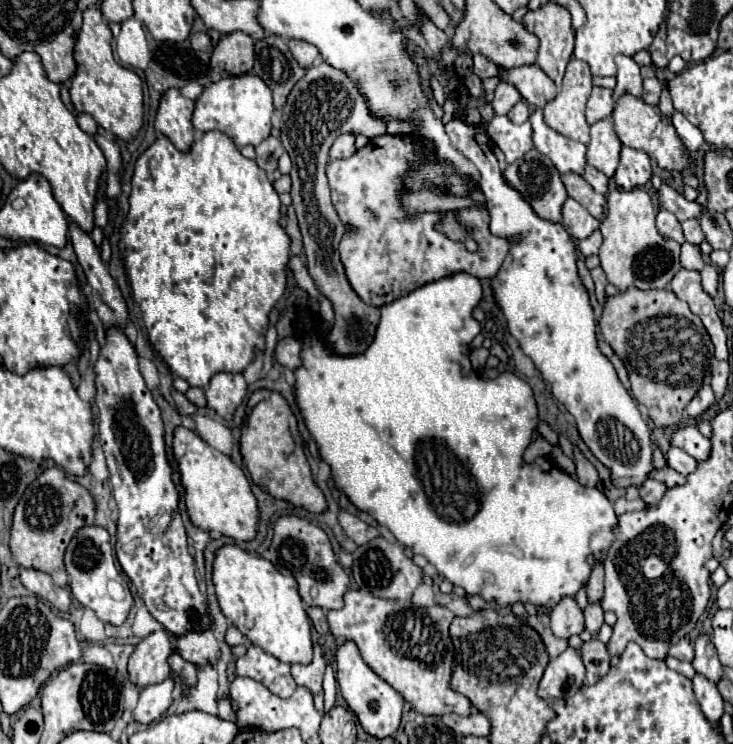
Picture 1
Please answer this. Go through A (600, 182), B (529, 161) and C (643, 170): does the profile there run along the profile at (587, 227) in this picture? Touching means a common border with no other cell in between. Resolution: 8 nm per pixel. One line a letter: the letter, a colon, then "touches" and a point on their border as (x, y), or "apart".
A: apart
B: touches (561, 209)
C: apart

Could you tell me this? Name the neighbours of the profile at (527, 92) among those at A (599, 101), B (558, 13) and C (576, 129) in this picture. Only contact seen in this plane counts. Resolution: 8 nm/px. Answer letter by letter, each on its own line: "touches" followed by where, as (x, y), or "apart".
A: apart
B: touches (546, 73)
C: touches (552, 98)

